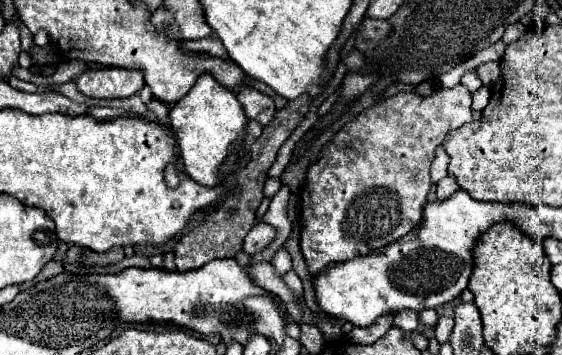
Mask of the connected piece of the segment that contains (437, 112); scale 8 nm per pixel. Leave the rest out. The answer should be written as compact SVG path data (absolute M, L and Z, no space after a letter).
M462 84L454 88L436 88L430 96L398 92L362 110L354 120L346 122L332 136L332 140L322 148L320 158L314 164L308 164L306 184L300 194L300 250L312 276L330 264L340 264L380 250L400 240L420 224L426 196L432 184L430 164L434 160L434 150L444 142L448 132L472 122L470 104L472 96Z

